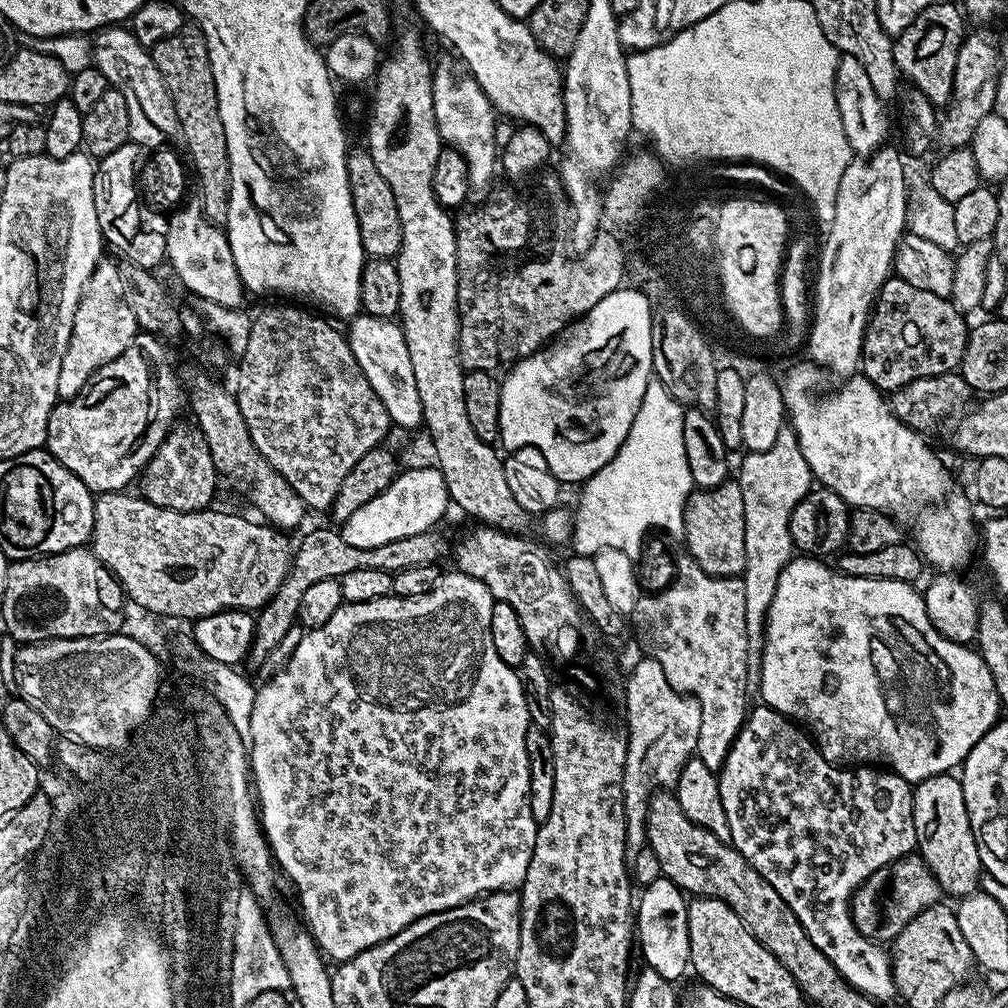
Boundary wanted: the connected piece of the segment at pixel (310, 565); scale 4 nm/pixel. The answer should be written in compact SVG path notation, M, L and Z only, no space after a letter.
M316 528L301 538L300 544L295 545L292 557L292 567L289 568L282 586L272 596L271 600L264 603L256 616L256 637L252 639L252 651L248 653L247 663L261 666L266 662L267 655L282 642L290 631L290 626L297 624L299 604L302 596L310 586L323 579L339 580L354 570L386 570L387 572L401 572L410 566L422 566L423 564L436 564L450 552L450 544L444 541L440 530L414 534L410 538L394 538L394 542L386 542L386 546L374 546L363 548L362 546L350 546L346 542L343 531L332 528Z

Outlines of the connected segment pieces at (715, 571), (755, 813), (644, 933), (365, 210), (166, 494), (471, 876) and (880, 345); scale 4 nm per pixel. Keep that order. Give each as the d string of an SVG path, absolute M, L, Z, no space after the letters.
M729 478L713 488L693 491L684 507L684 535L687 555L706 574L739 577L746 566L746 510L742 510L742 490Z
M767 706L759 707L753 707L749 711L744 725L740 727L740 732L736 735L735 742L732 743L732 748L728 751L727 758L724 759L724 767L718 773L722 810L726 810L726 822L730 822L730 834L732 835L730 843L733 848L740 851L742 858L746 858L754 866L754 870L758 870L758 874L762 874L762 878L766 878L766 882L770 882L770 886L774 886L774 890L778 890L782 902L786 902L786 906L790 906L790 910L794 910L798 922L802 922L810 942L814 942L814 946L818 950L822 950L822 954L826 954L826 958L830 958L834 970L838 970L838 974L842 974L842 978L850 987L858 989L863 996L868 996L877 1002L888 1000L891 996L895 997L897 991L892 977L892 958L889 949L883 943L867 940L858 931L852 921L850 905L853 894L856 893L863 880L870 878L870 874L882 870L887 864L901 860L903 856L909 855L916 848L916 831L912 817L913 785L896 775L895 772L881 770L876 766L856 766L851 770L845 770L843 767L826 762L826 758L822 758L815 743L787 716L775 712Z
M659 879L647 885L639 893L634 908L634 936L638 941L638 952L644 955L643 963L653 968L664 979L678 981L680 975L690 968L688 955L688 900L685 893L673 880Z
M349 147L346 174L350 182L350 194L354 202L354 214L358 218L358 230L365 257L373 260L392 260L400 253L402 234L406 230L406 224L400 221L402 205L394 202L394 190L390 190L386 178L382 178L378 165L374 163L367 147Z
M177 423L171 432L165 436L164 441L157 448L148 465L144 467L139 477L139 491L145 500L149 500L154 506L162 506L179 512L199 512L207 509L216 492L216 479L218 473L210 446L204 441L204 436L195 423Z
M459 570L445 571L436 584L426 594L418 598L402 598L401 596L383 596L370 602L344 602L340 608L331 614L324 625L310 628L305 631L304 637L295 646L290 658L275 675L269 675L265 684L256 688L253 713L250 714L250 731L253 744L250 747L250 774L254 779L254 795L258 801L260 824L264 829L264 836L268 840L268 847L272 850L272 859L278 865L279 871L284 872L292 879L296 892L300 895L300 908L304 911L303 923L307 931L316 942L317 948L329 961L343 962L362 954L362 950L370 950L406 930L415 920L429 916L435 912L445 912L457 908L459 904L466 904L469 900L483 897L489 892L512 890L524 883L526 870L530 866L530 858L536 841L538 821L534 814L530 814L530 762L526 758L526 734L530 727L526 698L522 694L520 677L517 669L512 668L502 658L498 658L498 650L494 650L494 638L490 634L490 614L492 613L493 599L490 590L482 586L478 578L470 578Z
M888 278L879 287L868 318L868 328L864 331L864 348L860 352L862 374L871 384L885 394L914 382L918 378L930 378L938 374L955 372L962 362L966 350L970 324L947 296L930 294L930 290L918 290L910 282L899 278Z

